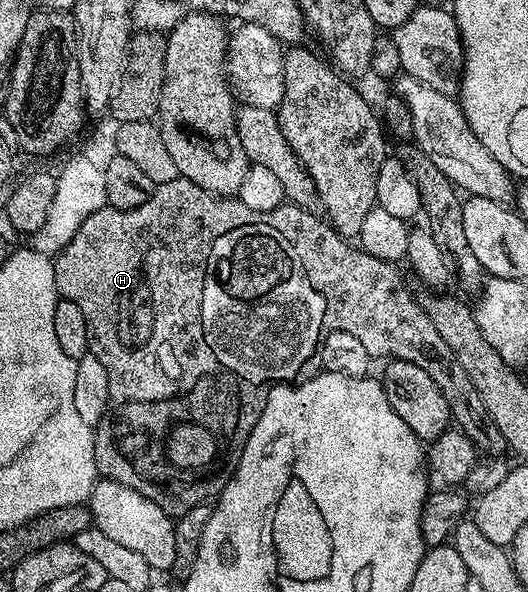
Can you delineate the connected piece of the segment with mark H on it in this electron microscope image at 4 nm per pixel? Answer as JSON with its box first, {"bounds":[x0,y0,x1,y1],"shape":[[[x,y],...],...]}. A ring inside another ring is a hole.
{"bounds":[54,175,481,518],"shape":[[[179,175],[170,182],[155,185],[150,195],[137,208],[105,206],[90,214],[90,218],[86,218],[86,222],[78,226],[74,238],[70,238],[63,252],[55,253],[54,282],[57,293],[63,299],[74,302],[78,310],[82,310],[82,318],[86,318],[89,353],[95,354],[98,362],[106,366],[106,374],[110,378],[108,410],[95,429],[96,471],[101,477],[122,482],[122,486],[130,486],[130,490],[138,490],[138,494],[150,498],[150,502],[157,504],[163,512],[173,518],[179,518],[182,514],[186,514],[186,510],[194,510],[194,506],[209,503],[219,496],[220,491],[228,485],[229,478],[235,474],[238,462],[242,458],[242,450],[250,438],[250,430],[254,430],[264,409],[266,395],[264,380],[292,382],[297,379],[294,370],[298,370],[298,366],[307,358],[306,356],[313,355],[317,351],[314,338],[322,338],[318,335],[318,322],[328,302],[342,304],[342,322],[346,334],[354,334],[354,338],[358,338],[358,342],[366,346],[369,357],[384,356],[383,358],[402,362],[414,362],[414,366],[426,370],[426,374],[430,374],[430,378],[438,382],[442,394],[446,394],[449,402],[461,400],[462,403],[468,404],[470,411],[477,413],[481,411],[478,390],[474,390],[474,382],[470,382],[470,374],[462,370],[452,348],[446,346],[442,334],[438,334],[425,305],[419,304],[408,293],[408,288],[404,285],[399,270],[396,269],[399,267],[391,260],[374,258],[359,246],[351,248],[348,245],[351,243],[337,234],[335,228],[325,223],[319,215],[316,217],[313,214],[314,212],[309,209],[299,208],[296,204],[287,202],[269,212],[251,212],[239,198],[215,196],[213,192],[202,190],[202,186],[194,186],[194,182]],[[216,228],[228,229],[216,236]]]}

